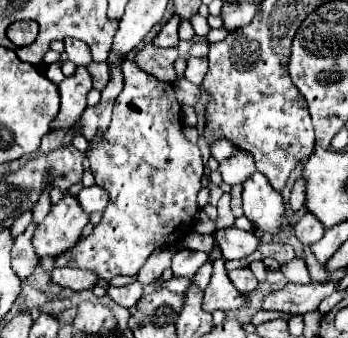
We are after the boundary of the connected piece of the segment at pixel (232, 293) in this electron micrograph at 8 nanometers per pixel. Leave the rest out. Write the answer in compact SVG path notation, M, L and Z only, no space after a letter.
M221 257L211 259L213 275L211 275L211 281L209 281L209 285L205 289L205 297L203 297L203 309L209 313L215 309L237 311L247 303L247 297L243 293L239 293L235 289L235 285L229 281L223 263L225 261Z

